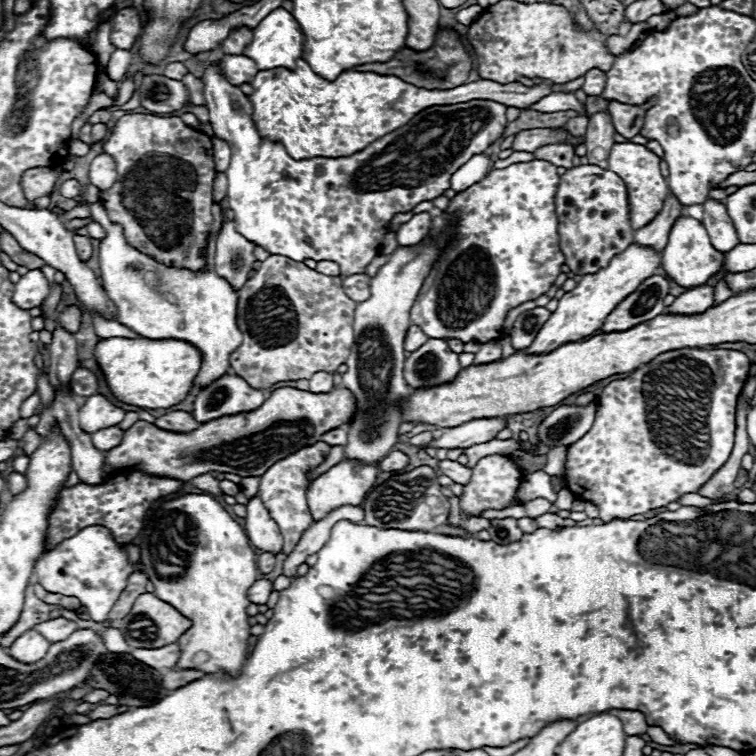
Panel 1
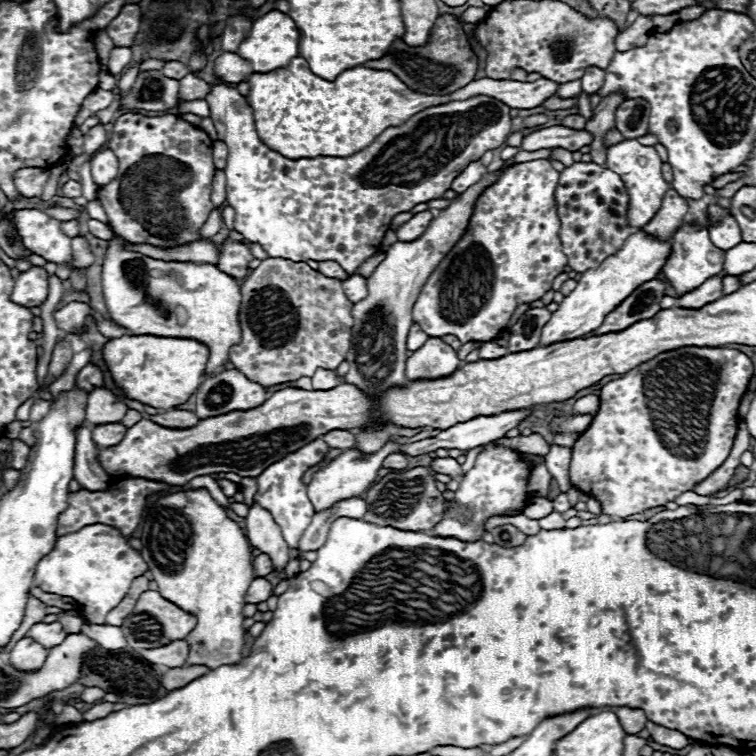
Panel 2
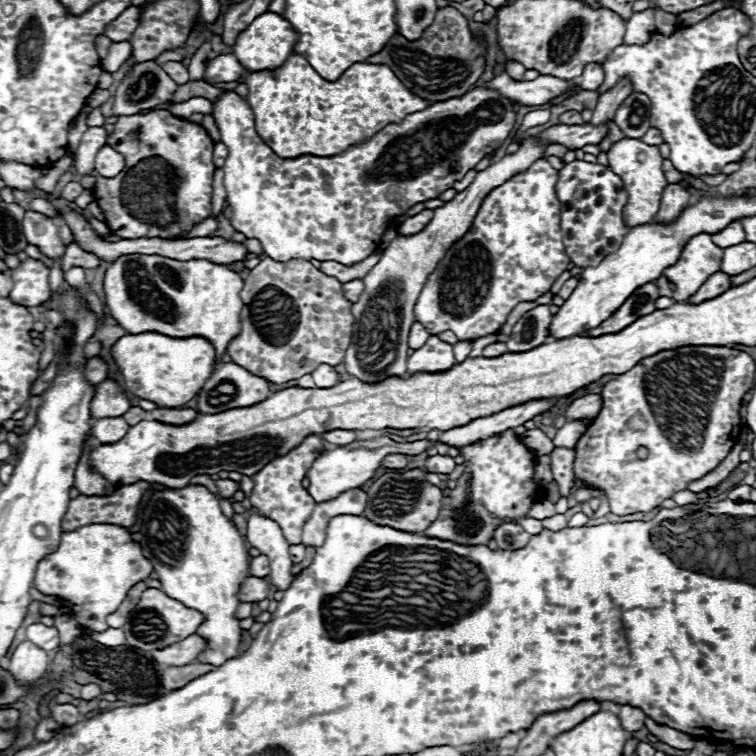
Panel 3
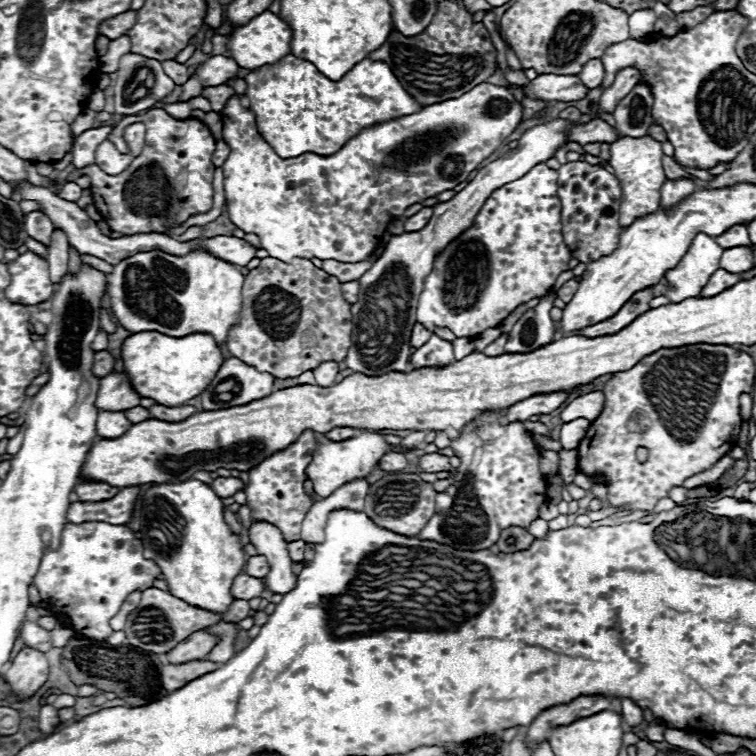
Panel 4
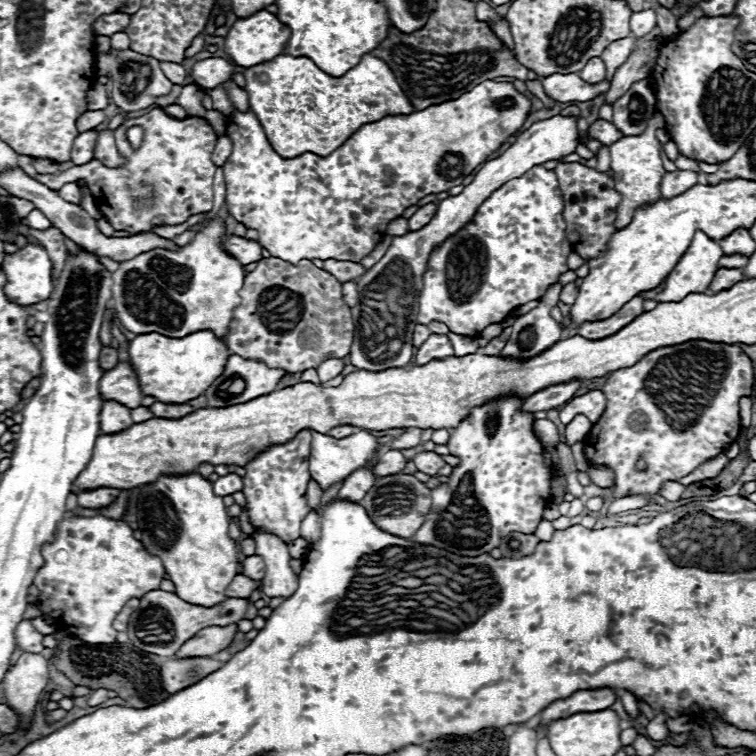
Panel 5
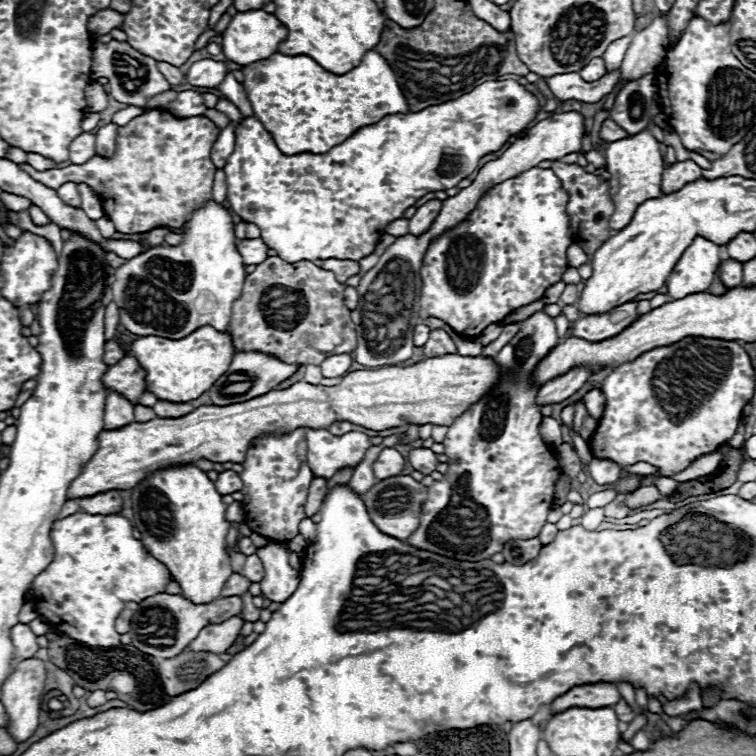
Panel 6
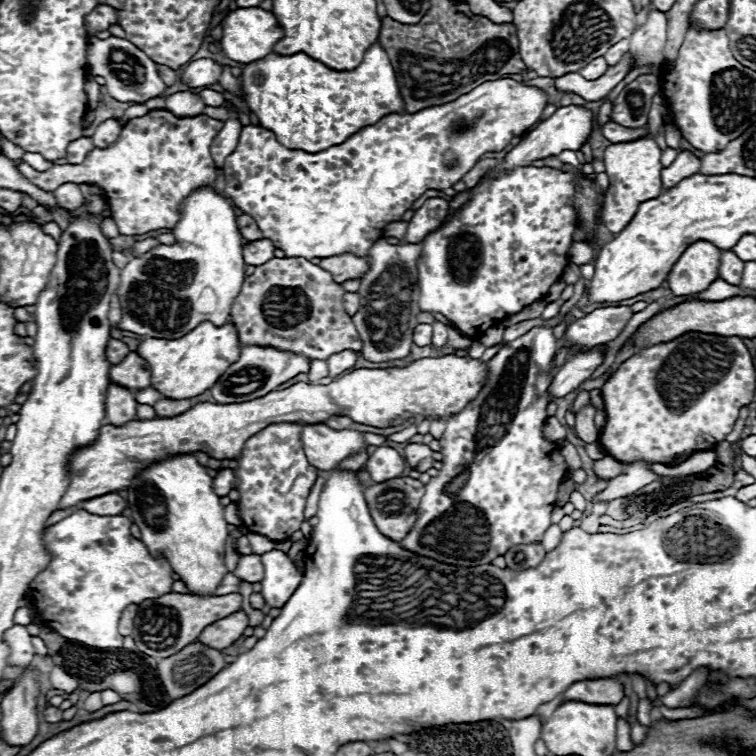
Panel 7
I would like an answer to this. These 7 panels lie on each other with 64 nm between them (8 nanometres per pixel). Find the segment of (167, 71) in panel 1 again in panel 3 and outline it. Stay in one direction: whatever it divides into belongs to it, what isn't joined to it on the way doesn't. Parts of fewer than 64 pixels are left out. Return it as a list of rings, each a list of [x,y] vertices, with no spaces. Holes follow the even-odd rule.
[[[166,62],[164,72],[178,84],[184,84],[188,80],[188,68],[182,62]]]

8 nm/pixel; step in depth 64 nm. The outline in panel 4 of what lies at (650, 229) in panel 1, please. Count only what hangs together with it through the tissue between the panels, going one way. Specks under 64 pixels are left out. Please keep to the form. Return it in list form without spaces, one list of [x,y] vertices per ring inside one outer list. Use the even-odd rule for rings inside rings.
[[[680,178],[680,180],[666,180],[664,186],[660,188],[662,200],[660,200],[660,208],[662,210],[672,210],[674,206],[678,206],[686,196],[690,196],[696,190],[692,180]]]

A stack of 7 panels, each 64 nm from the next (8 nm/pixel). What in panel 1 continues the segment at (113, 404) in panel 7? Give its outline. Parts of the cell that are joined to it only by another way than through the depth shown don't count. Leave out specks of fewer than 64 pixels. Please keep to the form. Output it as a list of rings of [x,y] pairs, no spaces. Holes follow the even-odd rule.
[[[112,426],[112,428],[104,428],[104,430],[98,430],[96,434],[92,434],[92,444],[96,446],[96,450],[100,452],[108,452],[112,448],[116,448],[124,438],[124,430]]]

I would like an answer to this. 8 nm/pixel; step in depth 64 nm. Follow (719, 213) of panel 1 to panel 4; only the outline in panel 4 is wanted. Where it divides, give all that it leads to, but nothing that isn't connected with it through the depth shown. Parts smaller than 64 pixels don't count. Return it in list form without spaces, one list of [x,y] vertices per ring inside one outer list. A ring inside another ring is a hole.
[[[736,224],[730,230],[726,230],[724,234],[716,236],[716,244],[722,248],[734,248],[734,246],[752,246],[746,226],[744,224]]]

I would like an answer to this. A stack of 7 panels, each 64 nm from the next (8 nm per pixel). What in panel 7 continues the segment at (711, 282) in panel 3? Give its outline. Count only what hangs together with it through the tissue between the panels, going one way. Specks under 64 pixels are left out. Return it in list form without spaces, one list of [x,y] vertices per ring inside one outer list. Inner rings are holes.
[[[732,250],[722,254],[722,262],[720,262],[720,270],[718,270],[722,280],[726,280],[732,286],[738,286],[742,280],[742,270],[744,270],[744,262]]]

